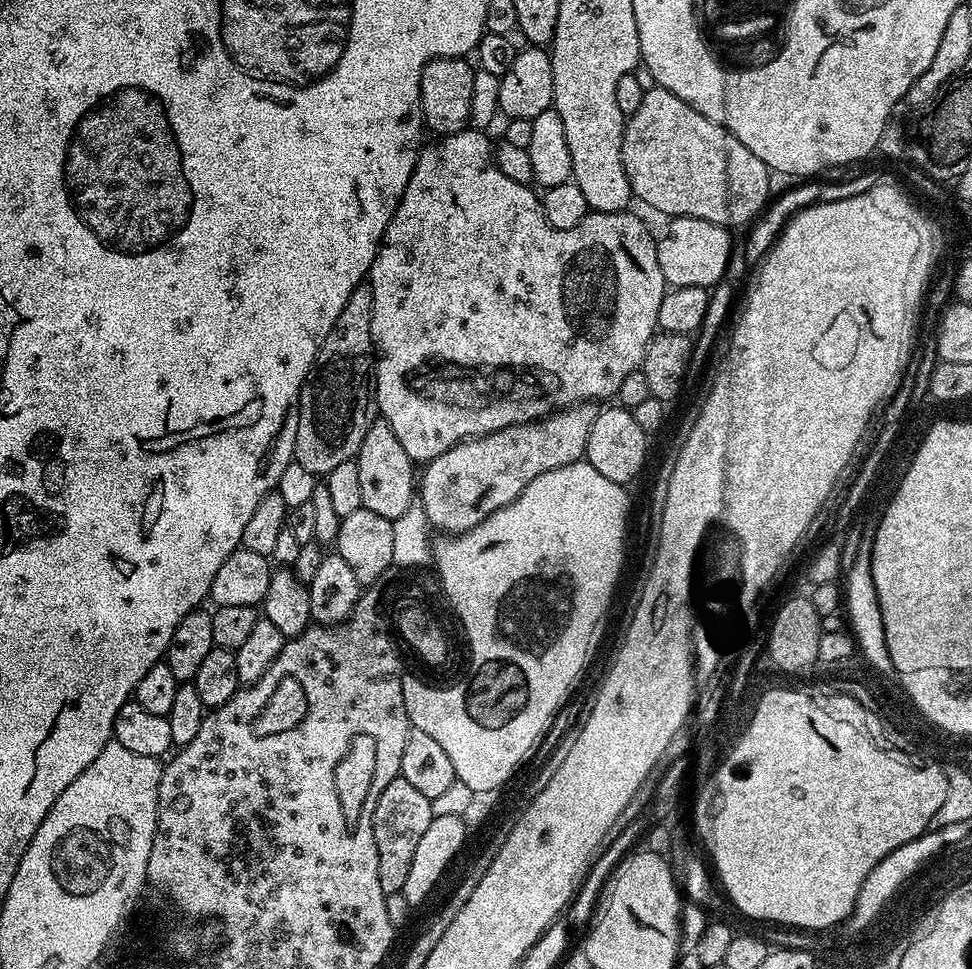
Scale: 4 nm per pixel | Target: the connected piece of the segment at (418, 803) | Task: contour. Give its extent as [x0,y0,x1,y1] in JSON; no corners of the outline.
[372,776,432,893]

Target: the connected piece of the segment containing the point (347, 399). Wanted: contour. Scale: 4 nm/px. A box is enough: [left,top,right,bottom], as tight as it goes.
[292,282,374,478]

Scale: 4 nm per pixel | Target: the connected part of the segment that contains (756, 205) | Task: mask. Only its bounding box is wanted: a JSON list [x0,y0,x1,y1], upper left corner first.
[622,86,770,226]

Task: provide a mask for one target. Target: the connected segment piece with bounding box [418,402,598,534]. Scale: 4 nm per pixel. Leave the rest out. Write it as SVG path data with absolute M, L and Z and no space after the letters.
M592 402L572 404L545 416L539 422L506 426L485 436L461 440L433 460L427 461L423 465L424 476L422 472L418 480L418 502L426 510L429 525L435 531L437 528L440 534L459 534L470 530L490 514L502 510L502 506L514 502L514 498L518 498L522 490L526 490L526 486L538 478L538 474L546 474L546 470L558 470L558 466L585 459L586 442L590 438L590 426L594 426L597 411L597 405Z

